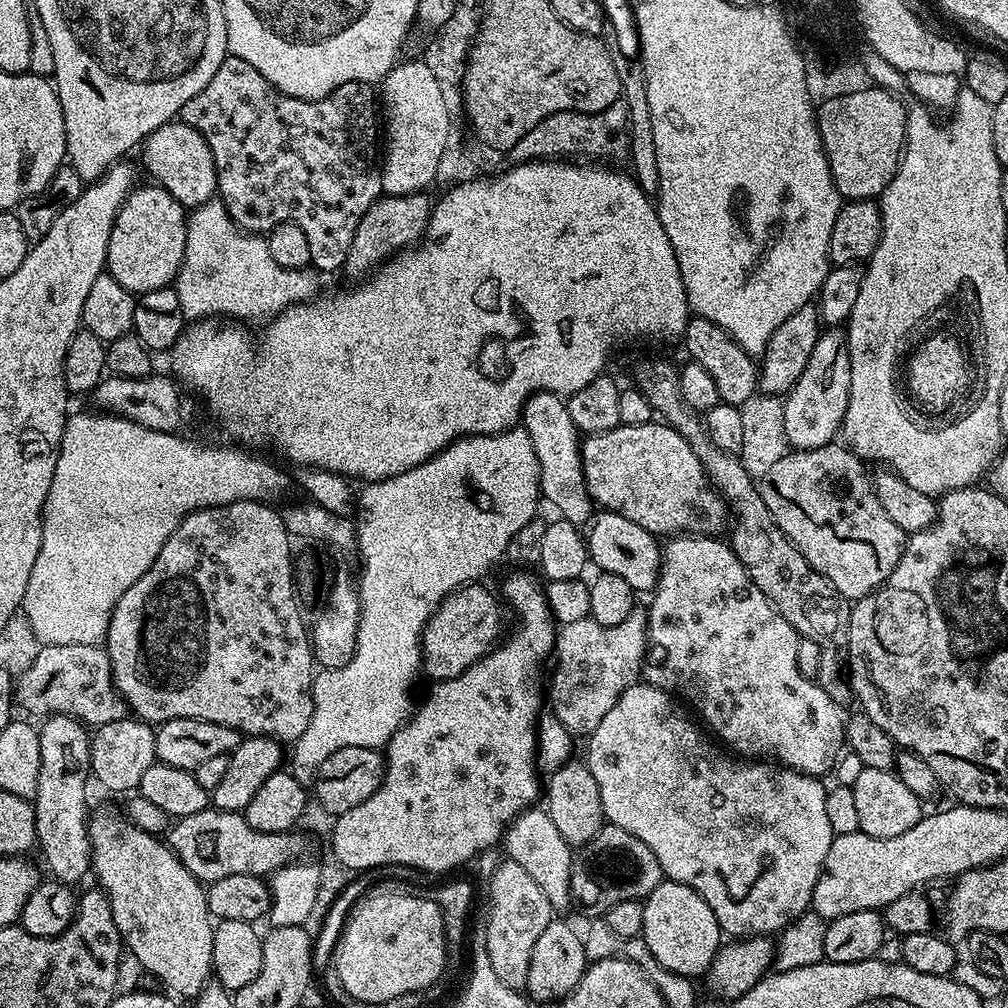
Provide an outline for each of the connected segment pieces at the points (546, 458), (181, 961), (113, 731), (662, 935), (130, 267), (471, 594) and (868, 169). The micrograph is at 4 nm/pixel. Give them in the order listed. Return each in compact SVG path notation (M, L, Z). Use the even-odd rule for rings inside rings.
M535 392L524 404L522 427L534 442L534 454L540 467L540 494L557 508L559 515L571 524L584 526L594 515L594 501L584 481L584 462L580 459L581 433L570 422L570 410L565 397L554 392Z
M100 812L91 817L88 822L88 837L92 843L92 866L91 871L96 872L95 883L100 891L108 895L110 902L110 910L114 914L114 926L118 926L120 931L120 939L123 947L132 951L132 956L149 972L152 976L157 976L162 983L165 984L169 993L175 994L177 997L188 996L194 998L204 989L205 984L209 983L212 976L212 930L214 927L213 917L208 910L208 894L205 885L197 880L194 874L190 874L190 870L186 870L186 866L182 866L182 862L174 855L171 848L160 836L151 836L148 832L143 832L138 826L134 826L131 820L123 815L115 816L112 812Z
M121 718L101 724L90 736L91 775L95 783L97 780L102 787L109 788L112 792L128 794L139 789L142 774L146 774L146 770L150 770L150 766L157 763L156 734L153 725L139 718L131 719Z
M667 878L643 901L644 930L642 939L652 959L679 976L703 977L712 967L722 943L722 933L714 910L690 886Z
M159 186L140 187L133 187L114 218L106 265L107 275L133 294L167 288L175 281L184 261L188 225L184 205L168 191Z
M473 582L451 592L426 622L424 632L420 635L420 651L422 672L429 676L429 681L458 678L458 674L474 666L474 662L478 662L501 643L502 633L505 631L505 609L502 607L501 597L497 593L496 597L494 593L487 592L484 586L483 583Z
M870 87L819 105L816 125L837 193L845 201L879 197L894 178L904 151L905 101L887 88Z

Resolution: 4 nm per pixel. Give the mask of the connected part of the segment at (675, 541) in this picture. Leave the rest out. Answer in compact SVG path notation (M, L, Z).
M680 534L669 539L672 540L669 544L663 545L660 558L660 577L656 583L656 591L650 596L652 605L647 605L646 608L648 650L644 653L643 679L655 688L662 689L663 692L671 692L673 697L679 698L681 701L689 700L700 711L701 717L699 716L699 719L709 729L712 727L716 731L717 737L715 736L715 739L717 741L725 740L733 748L733 750L731 749L733 753L744 758L771 758L785 768L793 768L796 772L805 772L808 776L823 777L823 772L831 773L833 771L834 765L845 747L845 713L813 677L811 680L810 677L800 673L800 664L796 661L800 656L800 643L802 643L800 633L794 630L794 626L790 626L790 622L786 622L786 618L780 616L780 613L773 608L772 602L764 597L762 590L758 590L758 586L752 584L742 562L738 562L731 547L725 541L723 544L722 541L716 539L720 538L713 538L708 534Z

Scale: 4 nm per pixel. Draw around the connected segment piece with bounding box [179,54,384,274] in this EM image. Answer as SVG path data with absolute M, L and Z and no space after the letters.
M229 54L224 57L222 66L218 66L214 78L210 78L210 82L206 82L206 86L202 86L202 90L198 90L198 94L194 94L194 98L190 98L190 102L186 102L186 106L182 106L179 119L183 120L185 124L194 126L194 130L198 130L198 134L202 134L202 138L206 138L206 142L210 146L210 154L214 154L219 199L224 201L230 218L239 228L253 234L267 234L279 224L297 224L302 226L302 230L306 230L306 238L310 242L311 267L317 273L339 273L343 269L346 254L350 250L350 242L354 242L354 234L358 230L358 222L362 218L362 214L366 214L366 210L370 210L372 203L379 200L384 192L380 177L382 168L378 163L378 140L376 144L378 92L373 85L346 82L342 86L338 86L338 90L334 90L326 98L303 100L279 92L270 82L266 82L266 78L262 78L262 74L258 74L258 70L254 70L254 66L250 66L250 62Z

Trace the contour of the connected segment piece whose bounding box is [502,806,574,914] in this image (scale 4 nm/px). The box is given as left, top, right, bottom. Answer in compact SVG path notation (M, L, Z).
M533 806L527 812L520 813L508 826L502 837L502 848L505 848L507 859L518 862L518 866L526 869L526 874L538 882L542 894L546 894L546 902L550 902L553 913L564 914L568 907L573 907L572 887L570 886L570 870L572 869L573 849L558 834L554 822L550 822L547 811L543 807Z

